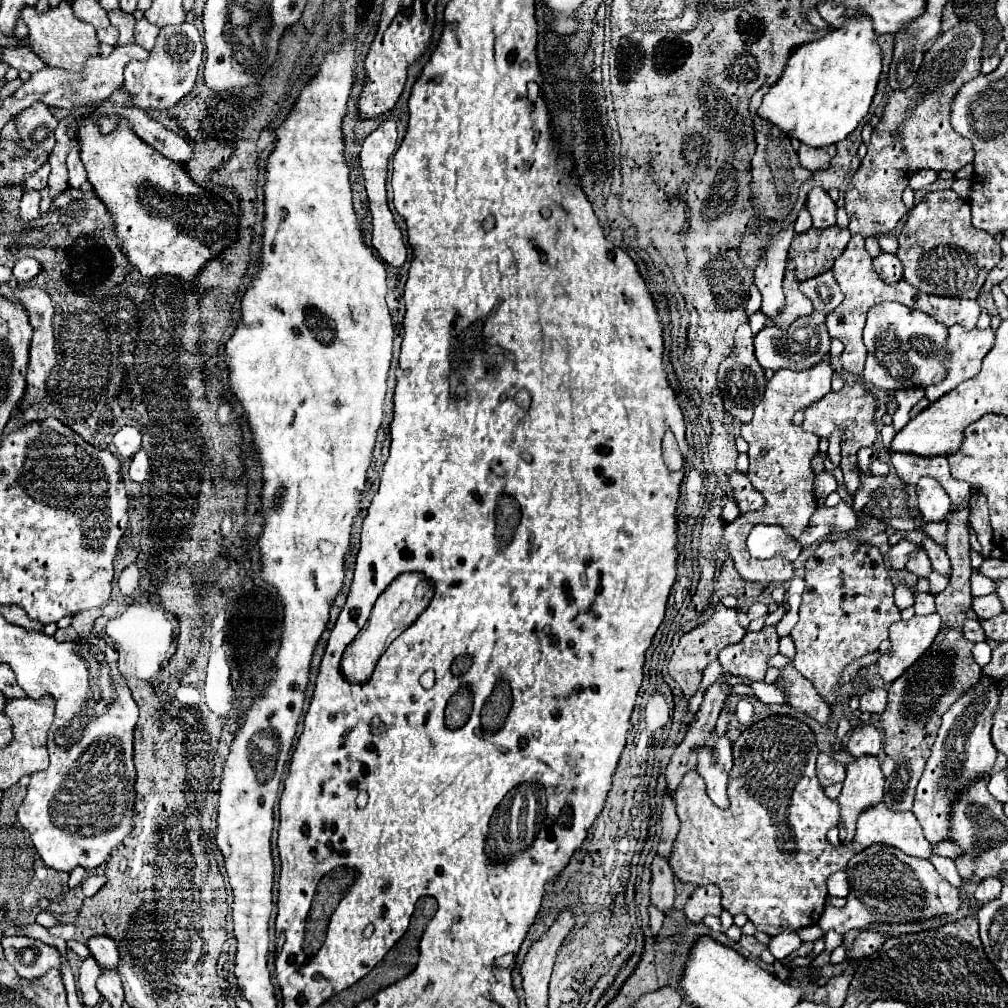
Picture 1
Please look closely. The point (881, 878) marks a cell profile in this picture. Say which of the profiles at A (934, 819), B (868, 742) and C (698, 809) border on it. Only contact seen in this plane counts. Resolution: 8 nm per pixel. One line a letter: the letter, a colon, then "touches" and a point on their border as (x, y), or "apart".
A: apart
B: apart
C: touches (908, 855)

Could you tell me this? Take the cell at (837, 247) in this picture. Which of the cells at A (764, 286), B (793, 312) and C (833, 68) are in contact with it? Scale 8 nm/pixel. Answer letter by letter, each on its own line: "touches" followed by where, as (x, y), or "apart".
A: touches (789, 247)
B: touches (792, 271)
C: apart

